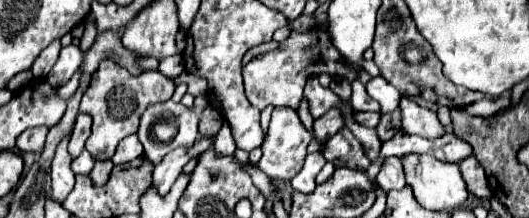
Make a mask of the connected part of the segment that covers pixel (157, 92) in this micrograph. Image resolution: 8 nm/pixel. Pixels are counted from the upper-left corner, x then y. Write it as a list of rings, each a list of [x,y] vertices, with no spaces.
[[[103,61],[103,65],[99,65],[99,69],[95,71],[95,77],[91,77],[91,85],[87,87],[87,93],[83,95],[79,107],[81,113],[89,113],[93,117],[93,131],[91,137],[87,139],[85,149],[93,155],[95,161],[111,159],[119,141],[127,135],[137,133],[143,111],[149,105],[169,101],[173,91],[175,91],[173,81],[161,75],[159,71],[147,71],[133,77],[121,65],[115,65],[113,61]]]

